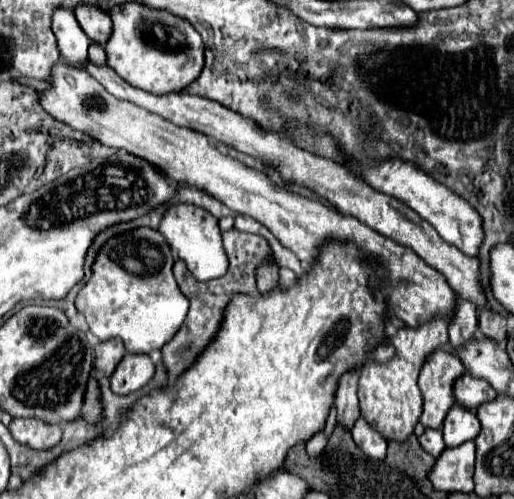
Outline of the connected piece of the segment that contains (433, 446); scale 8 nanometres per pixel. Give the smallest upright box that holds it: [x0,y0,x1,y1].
[419,429,445,459]

